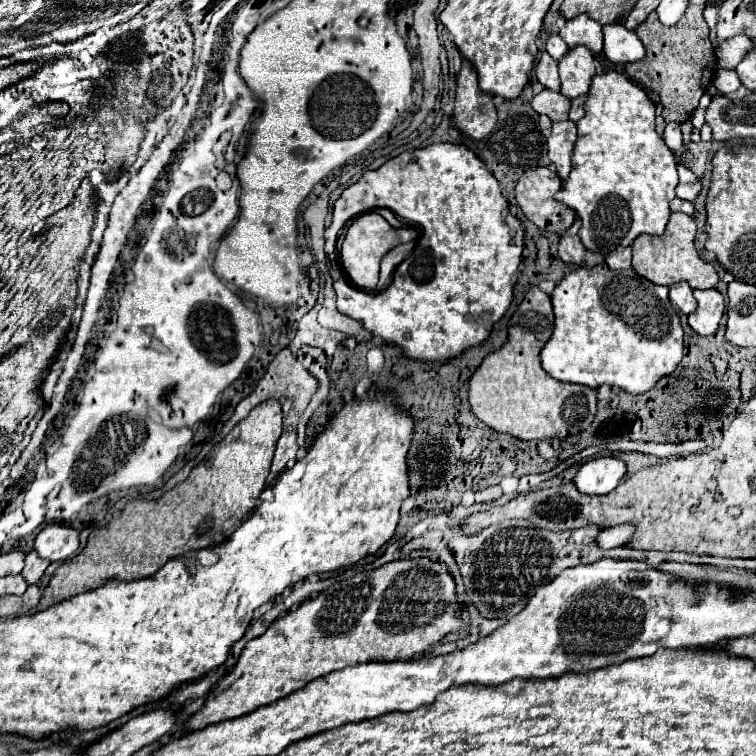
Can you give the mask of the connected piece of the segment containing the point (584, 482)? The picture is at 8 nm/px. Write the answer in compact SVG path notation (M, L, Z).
M591 458L577 470L573 484L583 494L607 494L625 478L625 464L619 458Z

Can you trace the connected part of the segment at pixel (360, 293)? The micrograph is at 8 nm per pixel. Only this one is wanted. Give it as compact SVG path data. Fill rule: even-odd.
M439 142L413 152L403 152L377 170L365 172L359 182L345 188L333 208L333 222L325 230L325 252L331 260L331 278L337 292L339 312L361 320L367 330L385 342L397 344L403 352L417 360L447 360L489 338L493 324L507 312L513 300L513 284L523 252L523 228L511 216L509 204L501 194L497 178L487 170L485 162L463 144ZM373 208L391 208L395 214L421 226L421 236L409 258L405 258L393 274L393 282L383 292L365 292L347 280L337 264L335 242L339 230L355 216Z

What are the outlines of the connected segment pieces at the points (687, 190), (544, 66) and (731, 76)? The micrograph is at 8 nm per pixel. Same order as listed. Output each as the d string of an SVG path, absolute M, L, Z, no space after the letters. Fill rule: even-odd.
M695 182L695 184L677 184L677 188L675 188L675 194L677 194L677 198L683 198L683 200L689 200L689 202L693 202L697 196L699 196L699 192L701 192L701 184L699 182Z
M547 52L541 54L541 58L539 58L537 66L535 66L535 76L537 76L537 80L539 80L545 88L549 88L549 90L553 90L553 92L559 92L557 60L553 60Z
M717 70L717 78L713 84L721 94L731 94L741 86L739 78L735 76L735 70Z

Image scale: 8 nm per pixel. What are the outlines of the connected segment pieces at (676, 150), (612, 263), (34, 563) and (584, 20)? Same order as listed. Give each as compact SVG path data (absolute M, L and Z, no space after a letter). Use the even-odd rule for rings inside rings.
M669 122L665 132L663 132L663 142L665 146L675 154L681 156L685 152L685 144L683 144L683 134L681 134L681 126L677 122Z
M617 248L615 252L611 252L607 258L605 258L607 266L617 270L617 268L631 268L631 248Z
M31 550L25 558L25 568L21 574L27 580L27 584L37 584L43 572L47 570L47 566L49 566L49 560L43 560L35 550Z
M585 14L567 20L567 24L559 30L559 36L567 42L569 48L587 46L593 54L603 50L603 26Z

